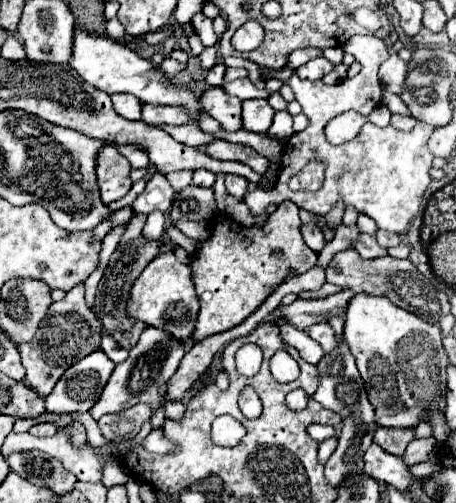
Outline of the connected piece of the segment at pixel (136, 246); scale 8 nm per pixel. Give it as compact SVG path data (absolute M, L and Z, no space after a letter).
M136 238L126 242L124 246L118 246L116 252L110 256L110 264L98 284L98 292L96 292L96 302L92 306L96 318L102 322L102 326L106 328L106 332L124 348L130 350L132 346L136 346L140 332L144 330L144 322L136 320L134 316L128 314L128 298L130 298L130 290L134 280L140 276L140 272L148 266L148 262L152 258L156 258L156 254L160 252L160 242L144 242L144 238Z

